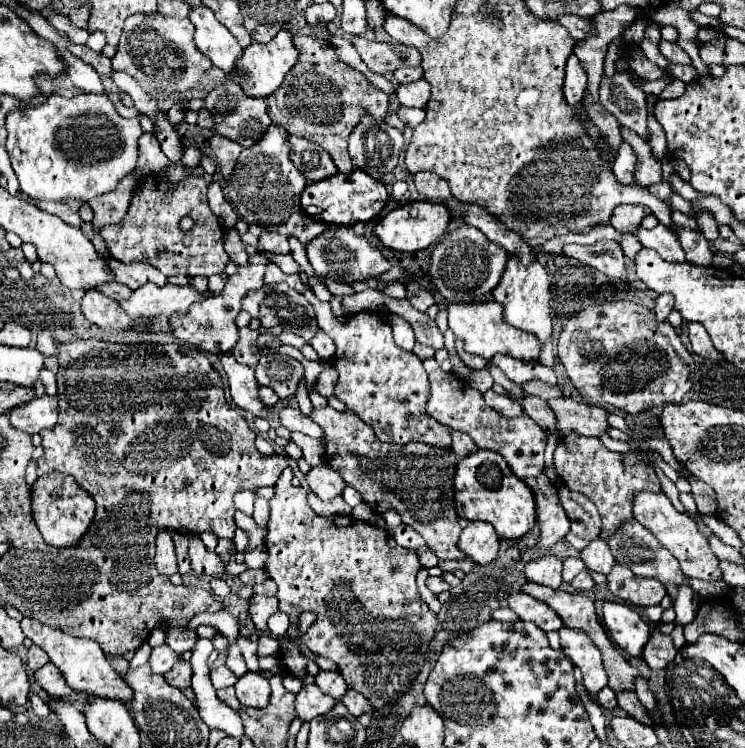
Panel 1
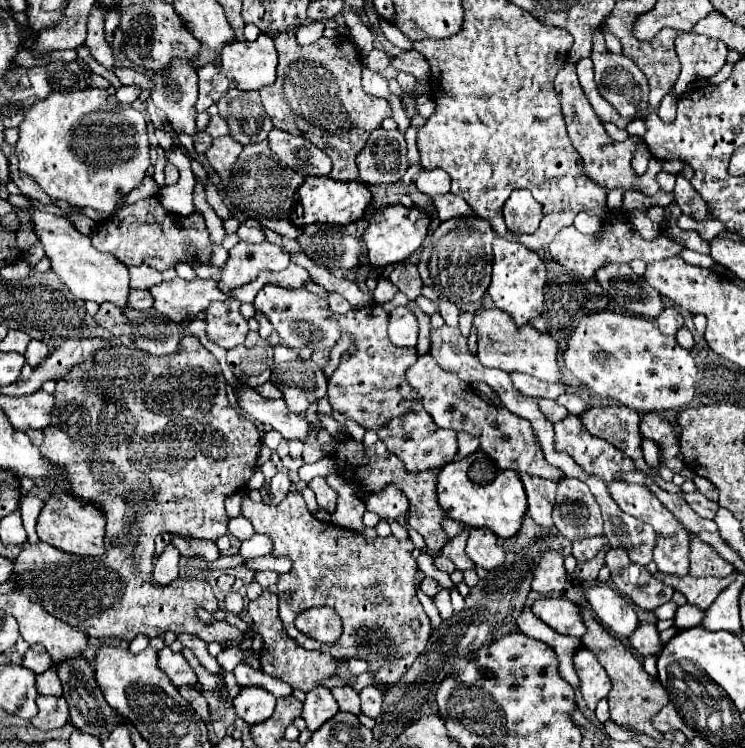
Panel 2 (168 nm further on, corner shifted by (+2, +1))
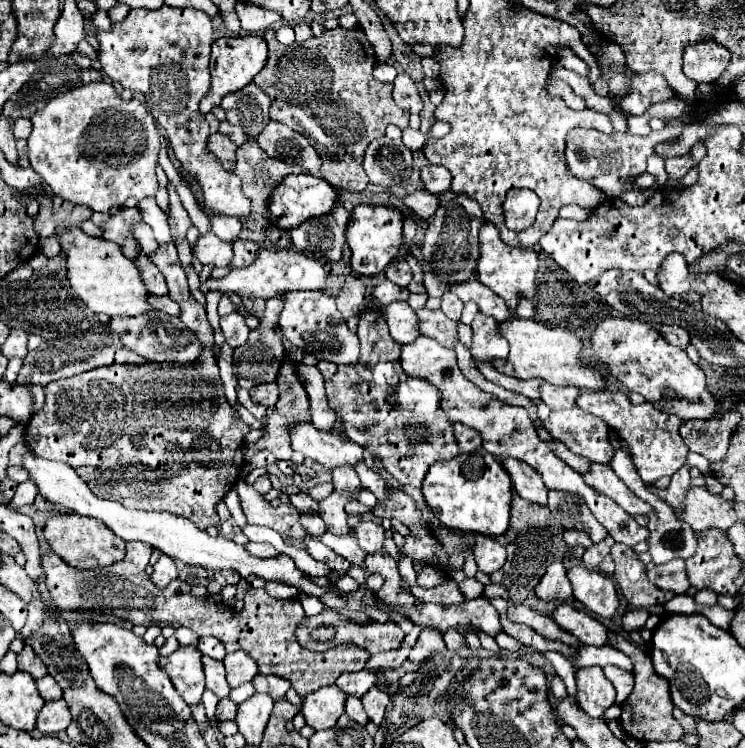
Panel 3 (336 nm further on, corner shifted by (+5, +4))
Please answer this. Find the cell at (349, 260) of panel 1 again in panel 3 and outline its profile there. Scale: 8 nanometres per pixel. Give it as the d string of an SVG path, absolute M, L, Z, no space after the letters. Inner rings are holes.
M336 205L336 209L328 215L304 221L290 231L294 249L316 259L340 261L346 245L348 219L350 211L346 211L342 205Z

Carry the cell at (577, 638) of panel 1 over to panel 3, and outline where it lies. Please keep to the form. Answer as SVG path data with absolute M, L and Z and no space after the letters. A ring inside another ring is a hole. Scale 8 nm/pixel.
M594 665L576 671L576 685L576 699L590 717L602 717L602 713L616 701L616 689L606 679L602 667Z

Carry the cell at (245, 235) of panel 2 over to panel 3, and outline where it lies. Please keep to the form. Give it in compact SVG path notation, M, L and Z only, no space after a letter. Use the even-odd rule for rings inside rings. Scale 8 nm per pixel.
M212 215L212 231L222 239L232 243L234 239L238 239L240 231L242 231L242 223L238 217L228 217L228 215Z

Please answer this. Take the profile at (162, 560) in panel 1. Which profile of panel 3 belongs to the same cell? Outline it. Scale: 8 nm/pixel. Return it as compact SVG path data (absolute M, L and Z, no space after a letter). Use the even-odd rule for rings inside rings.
M160 555L160 559L154 563L154 571L152 571L152 581L158 587L166 587L172 579L178 577L178 569L174 565L174 559L170 559L168 555Z

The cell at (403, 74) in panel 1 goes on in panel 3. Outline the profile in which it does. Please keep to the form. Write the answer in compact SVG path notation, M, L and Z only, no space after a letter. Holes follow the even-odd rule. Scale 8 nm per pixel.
M398 73L398 77L394 79L392 85L394 85L392 95L394 95L394 101L400 109L404 109L408 113L420 113L422 111L420 91L408 73Z

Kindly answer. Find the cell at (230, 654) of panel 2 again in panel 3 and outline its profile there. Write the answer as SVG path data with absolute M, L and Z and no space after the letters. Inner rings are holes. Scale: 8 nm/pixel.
M242 649L228 653L224 657L224 665L226 665L226 677L228 677L230 687L238 687L250 681L258 673L256 661Z

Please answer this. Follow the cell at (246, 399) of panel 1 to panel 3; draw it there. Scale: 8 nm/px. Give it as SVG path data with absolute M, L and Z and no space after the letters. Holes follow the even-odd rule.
M292 421L288 431L292 449L300 451L304 457L322 463L326 469L334 469L344 463L354 467L364 457L362 447L348 439L344 433L330 435L322 429L316 429L308 421Z

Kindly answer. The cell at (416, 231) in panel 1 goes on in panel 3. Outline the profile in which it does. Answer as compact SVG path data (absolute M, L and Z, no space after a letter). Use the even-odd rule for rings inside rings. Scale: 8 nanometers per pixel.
M358 205L352 211L352 219L346 233L346 243L352 249L352 269L360 275L376 275L386 269L386 265L398 255L402 245L402 223L404 215L398 207L390 205Z

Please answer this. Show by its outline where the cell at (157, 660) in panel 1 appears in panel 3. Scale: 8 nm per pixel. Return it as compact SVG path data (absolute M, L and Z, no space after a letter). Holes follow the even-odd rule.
M180 647L172 655L162 657L158 665L170 675L172 685L188 705L200 703L206 685L204 685L204 673L202 673L202 661L198 649Z

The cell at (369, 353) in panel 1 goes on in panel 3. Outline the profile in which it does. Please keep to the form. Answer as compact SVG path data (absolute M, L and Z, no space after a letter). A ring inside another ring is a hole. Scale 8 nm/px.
M366 311L360 315L358 339L362 345L358 363L338 367L334 377L326 379L326 395L328 395L330 409L338 417L342 417L344 433L358 445L368 447L372 455L380 457L386 471L392 477L396 477L404 485L420 487L428 473L428 467L434 461L440 461L440 459L448 461L458 455L458 445L456 445L456 439L452 433L452 421L448 421L448 417L440 409L440 395L436 393L436 387L428 385L428 381L424 381L424 379L408 377L400 369L400 345L396 341L392 341L382 313Z

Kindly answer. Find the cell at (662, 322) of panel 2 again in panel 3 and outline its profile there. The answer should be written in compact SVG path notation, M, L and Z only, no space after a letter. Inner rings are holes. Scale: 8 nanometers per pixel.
M662 325L662 327L660 327L660 333L662 333L662 337L664 337L668 343L672 343L672 345L676 345L676 347L680 347L680 349L686 349L686 345L690 343L688 333L686 333L682 327L678 327L678 325Z

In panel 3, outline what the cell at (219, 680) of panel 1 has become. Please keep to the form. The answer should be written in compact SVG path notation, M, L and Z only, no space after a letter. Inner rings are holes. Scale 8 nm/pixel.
M244 683L244 685L240 685L240 687L230 689L230 695L228 695L228 697L230 697L234 703L242 703L242 701L246 701L252 693L254 693L254 687L252 687L250 683Z

